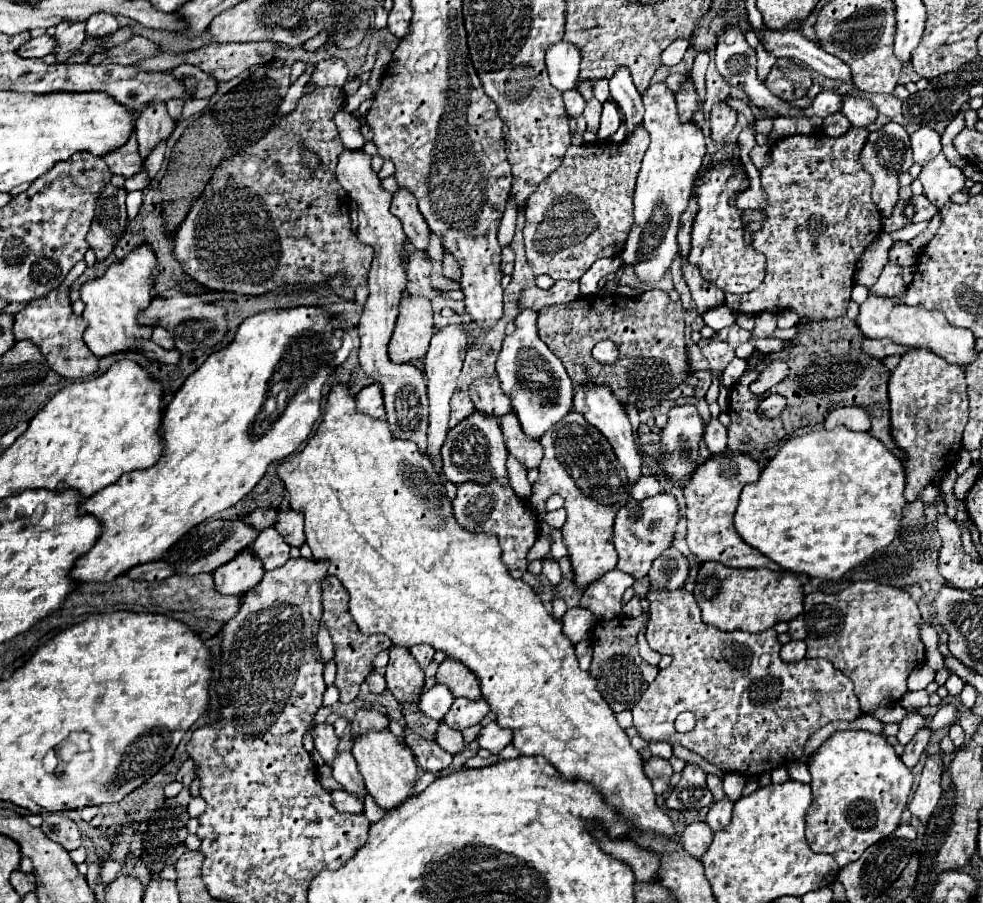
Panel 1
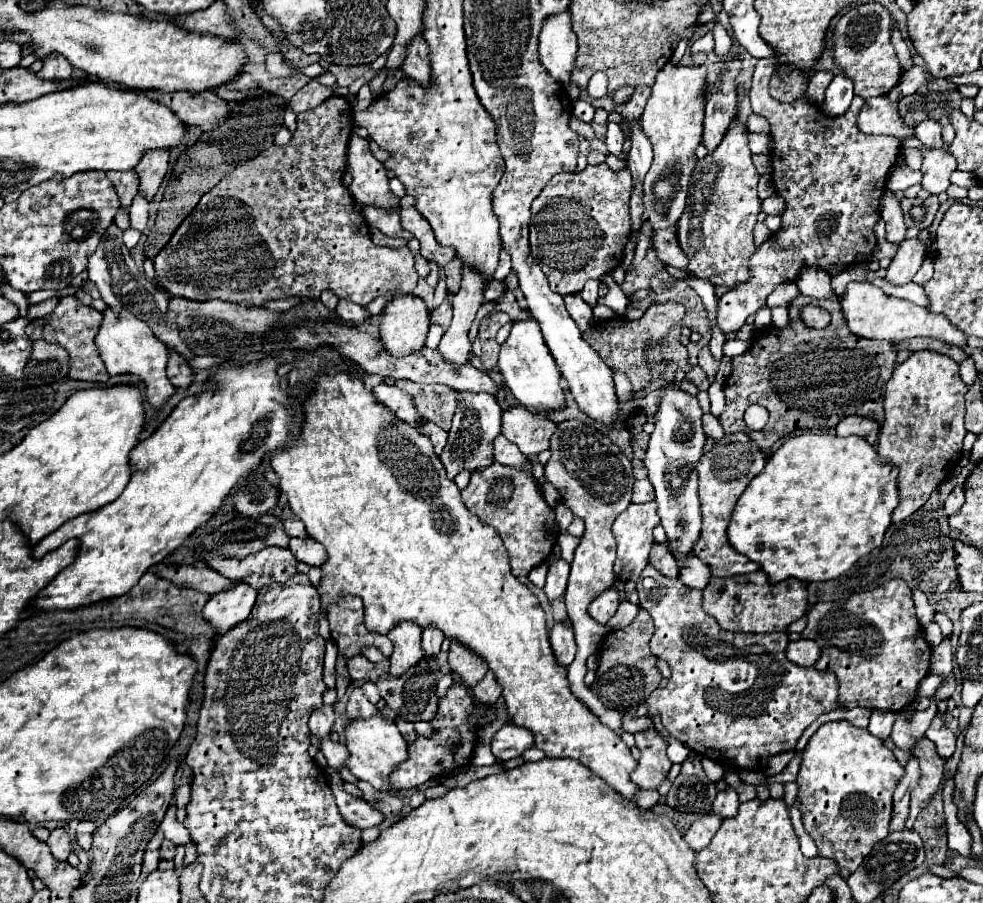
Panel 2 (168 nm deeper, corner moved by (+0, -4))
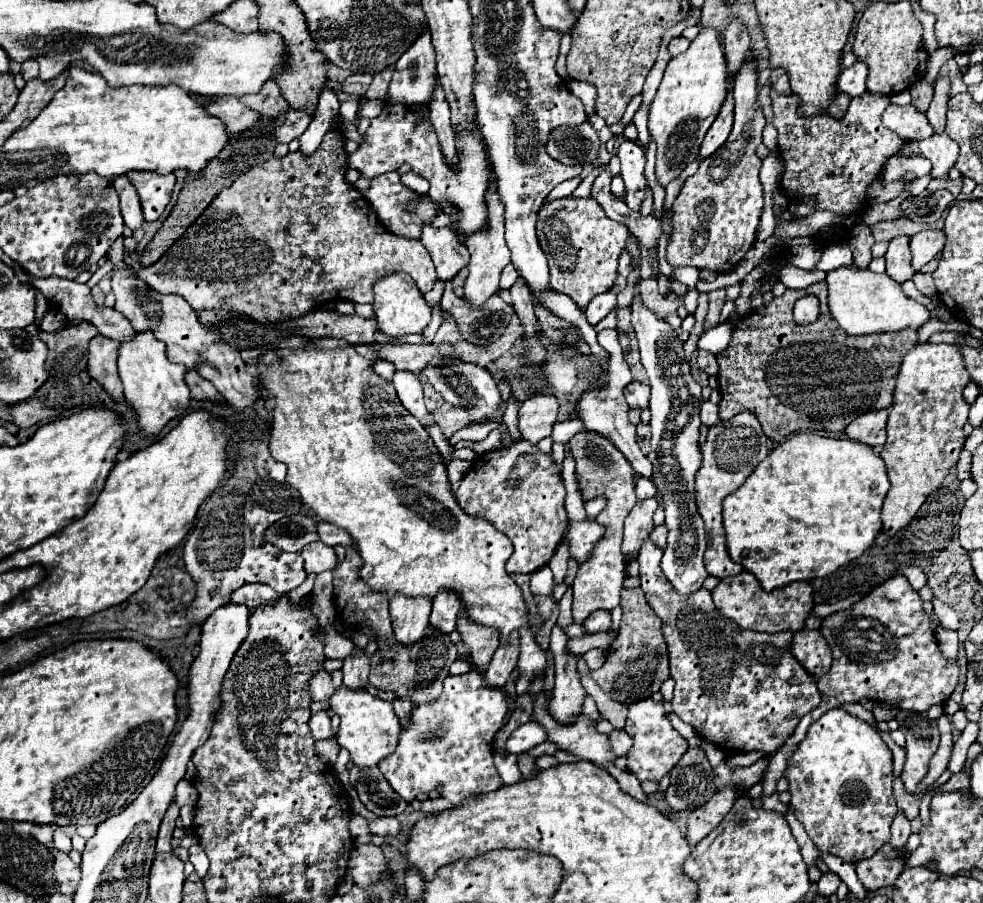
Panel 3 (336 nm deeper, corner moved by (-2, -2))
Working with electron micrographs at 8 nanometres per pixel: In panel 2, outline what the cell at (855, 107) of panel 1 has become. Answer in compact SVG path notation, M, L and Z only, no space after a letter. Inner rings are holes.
M872 97L866 101L858 115L858 129L862 133L872 135L892 135L898 139L910 139L914 137L914 127L908 127L900 113L898 103L890 101L888 97Z

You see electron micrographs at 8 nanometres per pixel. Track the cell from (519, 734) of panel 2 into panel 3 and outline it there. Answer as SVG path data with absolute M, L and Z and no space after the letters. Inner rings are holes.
M528 721L524 725L520 725L506 741L506 751L508 753L524 753L536 745L540 745L542 741L546 741L546 731L542 729L542 725L538 725L536 721Z

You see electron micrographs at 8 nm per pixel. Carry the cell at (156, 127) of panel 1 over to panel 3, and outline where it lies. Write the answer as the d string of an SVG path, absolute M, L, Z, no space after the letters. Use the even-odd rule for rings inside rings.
M130 171L126 177L132 181L132 185L140 195L144 219L146 221L158 219L170 201L176 183L174 173L160 175L154 171Z

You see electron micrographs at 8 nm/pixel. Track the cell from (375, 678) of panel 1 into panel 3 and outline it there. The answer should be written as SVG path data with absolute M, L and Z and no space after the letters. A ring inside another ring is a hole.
M334 627L324 629L324 641L326 641L326 657L330 659L346 661L356 651L356 645L348 637L340 635Z

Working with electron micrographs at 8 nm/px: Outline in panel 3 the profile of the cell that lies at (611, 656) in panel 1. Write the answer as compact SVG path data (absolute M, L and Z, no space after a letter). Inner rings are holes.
M624 589L622 591L622 623L618 637L608 649L606 663L592 671L592 679L618 703L632 705L636 701L652 697L660 691L660 685L670 675L668 673L668 651L662 641L662 621L650 609L640 589Z

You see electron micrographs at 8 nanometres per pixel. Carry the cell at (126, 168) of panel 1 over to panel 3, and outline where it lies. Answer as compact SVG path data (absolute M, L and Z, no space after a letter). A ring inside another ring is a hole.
M126 175L116 177L112 181L112 185L120 195L120 211L124 217L124 225L130 227L132 231L138 229L144 223L144 217L142 217L142 209L140 209L140 197L134 191L134 185L126 179Z

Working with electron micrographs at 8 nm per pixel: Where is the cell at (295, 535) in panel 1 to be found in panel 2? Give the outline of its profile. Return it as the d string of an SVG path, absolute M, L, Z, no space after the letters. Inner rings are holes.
M292 539L288 549L296 555L298 561L310 567L320 567L320 563L324 563L324 559L328 557L324 547L320 547L320 543L316 543L314 539Z

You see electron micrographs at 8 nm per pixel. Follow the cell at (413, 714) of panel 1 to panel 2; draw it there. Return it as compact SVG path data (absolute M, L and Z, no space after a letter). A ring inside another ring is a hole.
M422 657L416 667L408 669L404 675L394 677L390 673L382 673L376 681L380 697L386 701L388 707L392 707L398 715L402 715L408 721L432 721L438 711L438 697L436 697L436 685L440 681L440 665L436 657Z

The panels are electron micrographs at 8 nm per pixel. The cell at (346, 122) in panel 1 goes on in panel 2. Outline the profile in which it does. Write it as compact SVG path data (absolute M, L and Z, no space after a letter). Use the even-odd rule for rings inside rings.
M352 133L348 143L348 173L352 175L350 193L360 205L374 205L386 211L400 209L400 199L392 195L388 187L388 175L384 165L370 153L368 139Z

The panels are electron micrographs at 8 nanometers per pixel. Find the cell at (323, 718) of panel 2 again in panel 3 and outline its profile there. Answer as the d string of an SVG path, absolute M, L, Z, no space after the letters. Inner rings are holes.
M324 669L310 679L310 695L312 695L312 701L330 703L330 697L334 695L334 691L336 691L336 689L334 689L334 685L332 685L330 673L326 673Z

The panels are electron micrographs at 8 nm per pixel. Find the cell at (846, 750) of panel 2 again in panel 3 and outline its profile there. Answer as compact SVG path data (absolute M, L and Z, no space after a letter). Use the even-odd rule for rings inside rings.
M844 709L824 713L824 717L808 727L808 733L792 755L784 777L790 781L790 805L794 807L796 819L804 825L808 837L820 851L856 863L872 857L890 839L890 823L896 813L896 801L892 795L892 751L880 739L876 729L862 719L848 715Z

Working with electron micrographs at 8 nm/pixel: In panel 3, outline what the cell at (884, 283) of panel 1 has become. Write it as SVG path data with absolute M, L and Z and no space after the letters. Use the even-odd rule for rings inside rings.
M926 229L926 231L916 233L916 235L910 239L912 269L920 271L930 259L936 257L936 253L942 249L944 243L946 243L946 239L944 239L944 231Z

